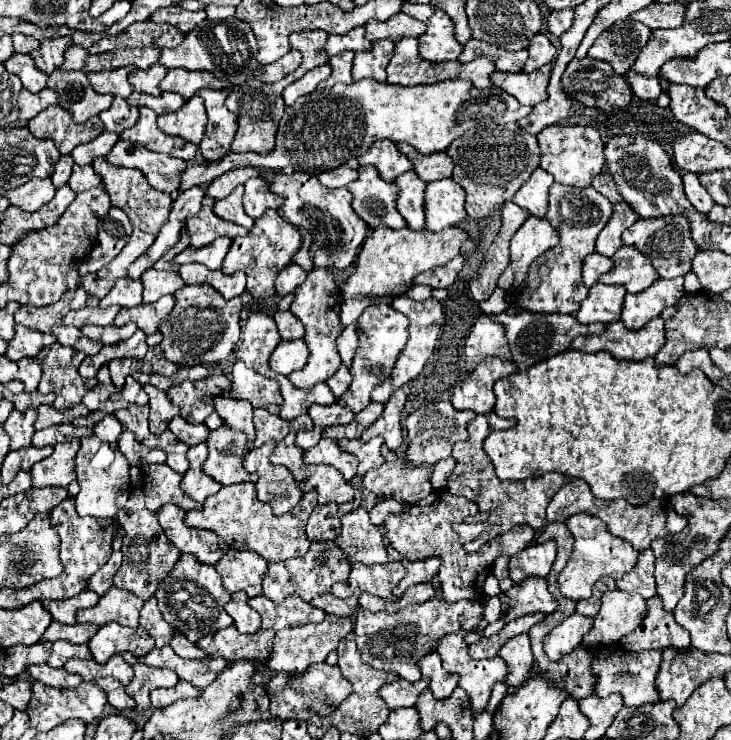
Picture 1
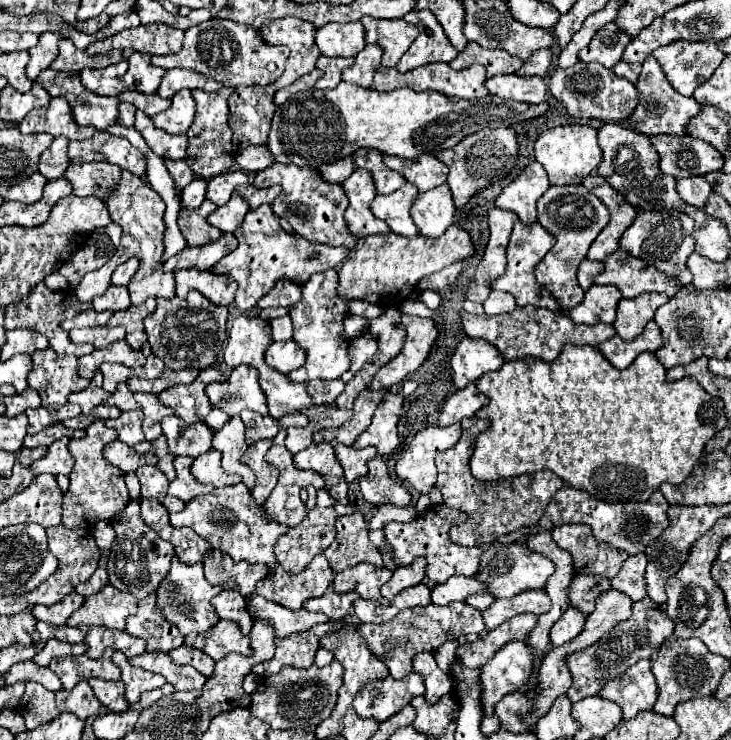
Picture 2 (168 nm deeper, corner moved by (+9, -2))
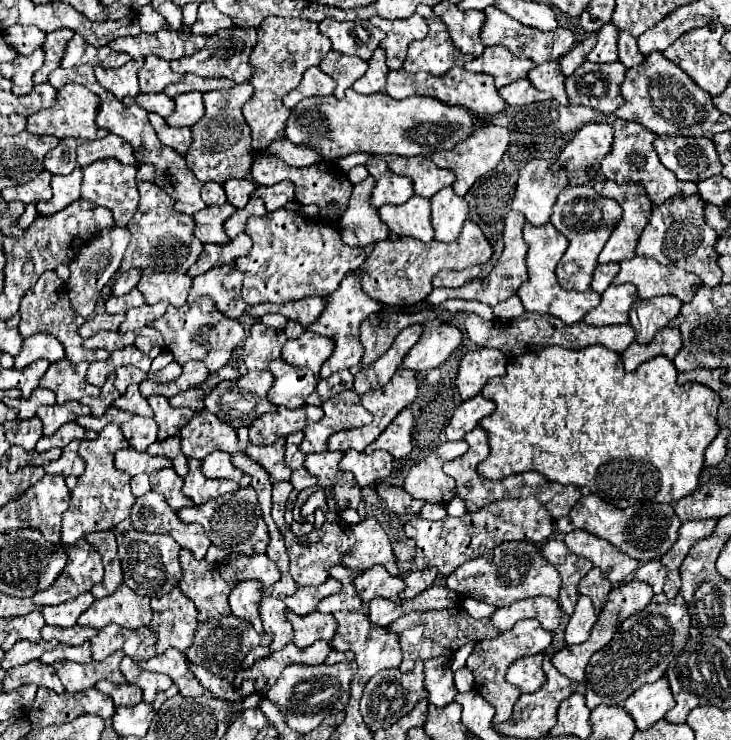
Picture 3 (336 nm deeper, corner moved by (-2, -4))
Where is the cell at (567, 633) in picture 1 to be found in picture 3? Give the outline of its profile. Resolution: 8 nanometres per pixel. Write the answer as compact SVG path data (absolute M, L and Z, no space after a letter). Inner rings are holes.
M580 595L578 603L576 603L576 609L570 615L566 631L564 631L566 643L568 645L584 643L590 637L590 631L592 631L594 623L596 623L596 609L592 607L592 601L586 595Z

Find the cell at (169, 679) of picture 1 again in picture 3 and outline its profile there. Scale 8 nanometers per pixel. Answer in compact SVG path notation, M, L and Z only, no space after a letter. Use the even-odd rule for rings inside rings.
M124 657L122 663L120 663L120 671L122 675L126 677L126 681L130 685L136 685L144 691L144 701L146 703L152 703L156 693L160 691L166 691L172 681L168 679L168 675L162 675L162 673L148 673L144 669L140 669L130 657Z

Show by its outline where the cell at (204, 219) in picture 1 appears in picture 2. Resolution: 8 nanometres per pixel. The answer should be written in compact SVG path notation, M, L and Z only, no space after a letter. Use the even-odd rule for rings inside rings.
M211 201L201 203L197 209L181 209L179 227L187 239L187 245L191 245L191 247L207 245L223 235L217 227L207 223L207 215L213 213L215 209L217 209L217 205L213 205Z

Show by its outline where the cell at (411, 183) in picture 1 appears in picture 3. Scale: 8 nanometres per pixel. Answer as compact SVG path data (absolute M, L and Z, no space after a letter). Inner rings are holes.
M412 195L402 205L384 205L378 209L380 219L398 237L414 237L424 243L434 239L434 229L430 223L430 201Z

